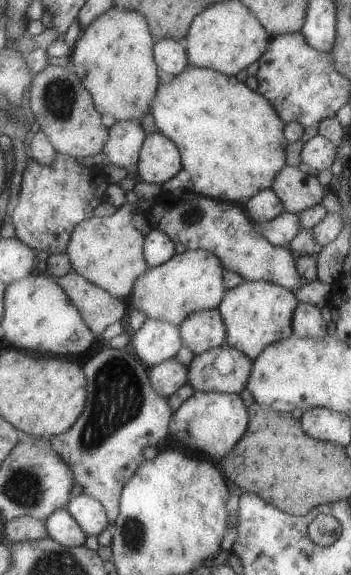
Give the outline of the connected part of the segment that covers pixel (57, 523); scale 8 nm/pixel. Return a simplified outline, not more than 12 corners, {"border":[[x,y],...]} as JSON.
{"border":[[67,508],[46,519],[50,538],[67,548],[85,545],[87,533]]}

